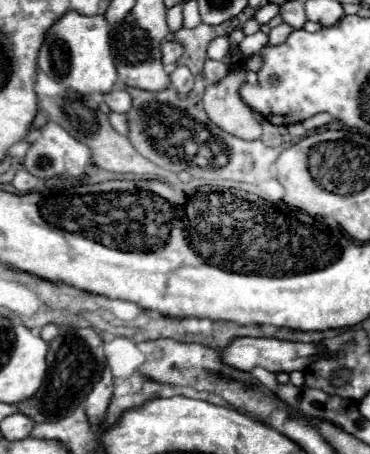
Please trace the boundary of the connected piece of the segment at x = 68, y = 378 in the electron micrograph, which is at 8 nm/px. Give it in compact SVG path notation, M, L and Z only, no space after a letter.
M66 328L50 342L48 350L48 374L42 382L40 390L20 402L20 412L24 412L34 422L54 422L68 414L72 414L80 404L84 404L86 396L92 390L104 370L104 342L96 334L94 328Z

